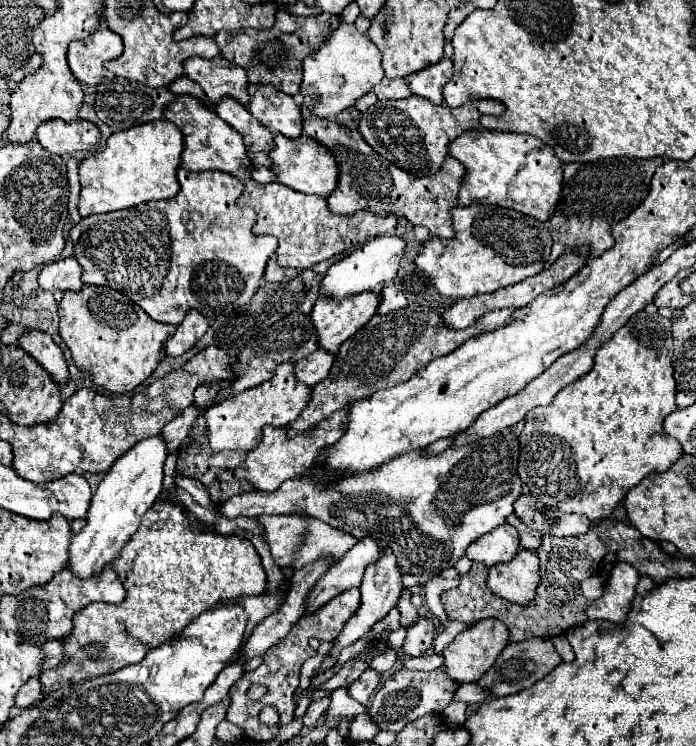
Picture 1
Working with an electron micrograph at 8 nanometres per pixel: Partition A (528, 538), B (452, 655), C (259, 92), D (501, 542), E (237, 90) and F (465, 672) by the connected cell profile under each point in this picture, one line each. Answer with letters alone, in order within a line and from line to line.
A
B F
C
D
E

